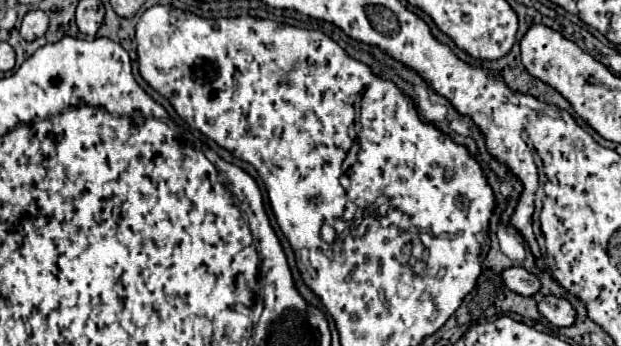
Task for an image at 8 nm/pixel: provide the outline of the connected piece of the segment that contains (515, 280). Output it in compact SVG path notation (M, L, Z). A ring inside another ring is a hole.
M509 267L509 269L501 271L501 277L505 279L505 285L511 291L515 291L519 295L525 295L525 297L535 295L539 291L539 287L541 287L539 279L533 273L525 271L523 267Z

